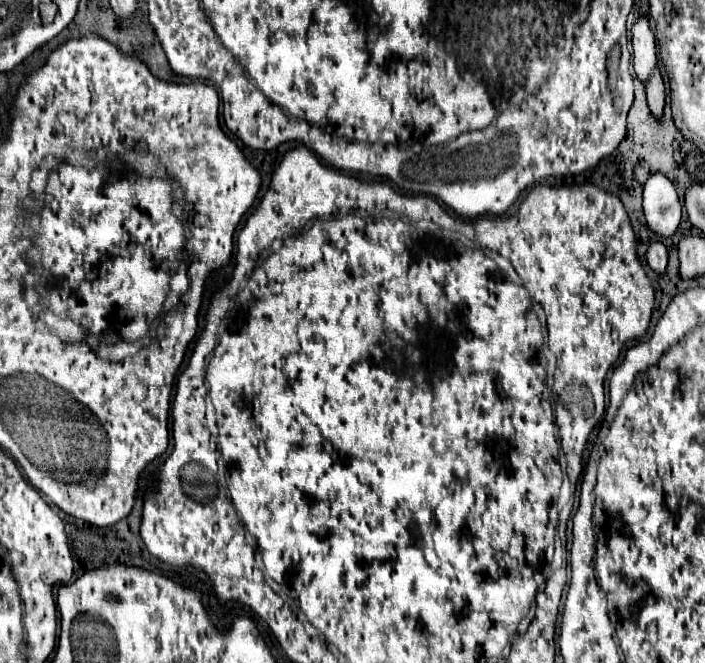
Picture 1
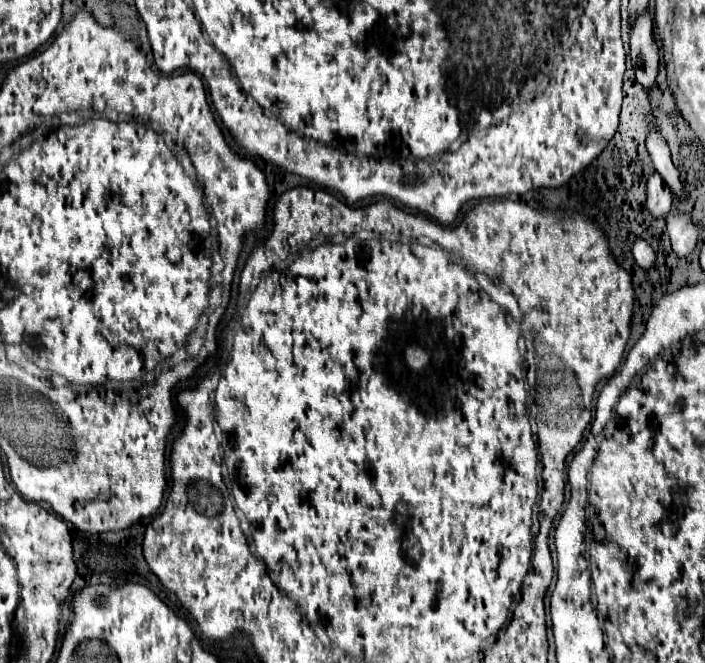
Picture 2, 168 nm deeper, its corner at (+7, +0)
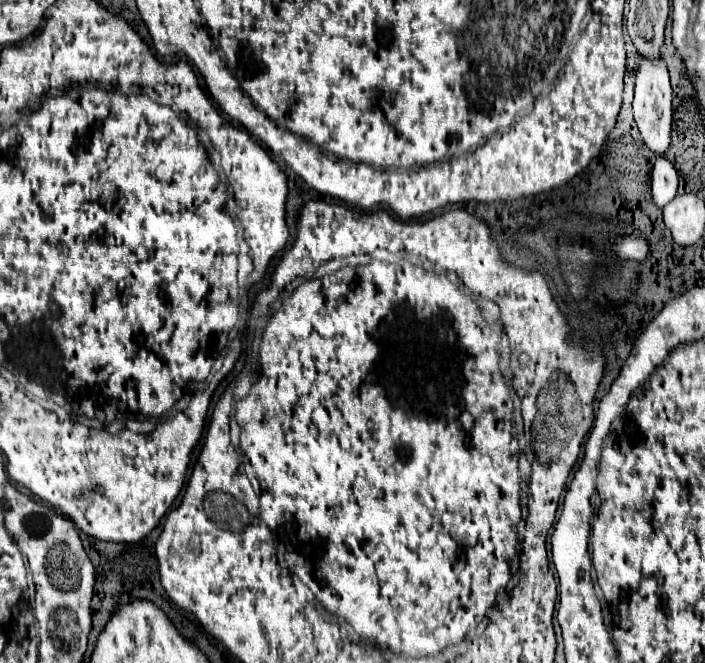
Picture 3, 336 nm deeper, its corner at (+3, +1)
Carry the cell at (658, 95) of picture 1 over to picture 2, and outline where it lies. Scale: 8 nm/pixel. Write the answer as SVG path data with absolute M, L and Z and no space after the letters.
M650 7L640 11L630 25L630 57L638 83L650 89L658 73L658 43L654 41L654 17Z

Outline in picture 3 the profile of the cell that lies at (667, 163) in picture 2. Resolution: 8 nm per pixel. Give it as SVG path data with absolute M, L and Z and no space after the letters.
M640 60L640 68L636 72L636 94L634 94L634 120L644 138L644 144L658 156L664 156L670 148L672 134L672 88L666 64L662 60L648 62Z

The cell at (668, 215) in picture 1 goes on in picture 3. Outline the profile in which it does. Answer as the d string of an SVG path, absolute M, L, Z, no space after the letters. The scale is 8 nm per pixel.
M662 156L656 158L656 162L654 162L650 188L652 188L652 200L658 208L664 208L676 196L678 174L676 174L674 166Z

